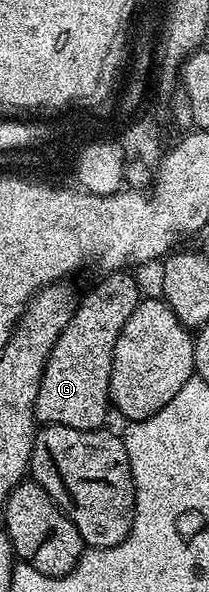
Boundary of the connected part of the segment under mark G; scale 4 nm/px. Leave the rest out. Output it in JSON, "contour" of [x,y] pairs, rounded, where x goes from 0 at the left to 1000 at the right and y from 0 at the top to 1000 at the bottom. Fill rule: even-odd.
{"contour":[[[569,456],[493,465],[493,473],[397,507],[388,502],[368,508],[325,551],[306,551],[287,571],[268,571],[268,584],[249,584],[249,598],[220,606],[220,623],[163,681],[163,706],[187,718],[263,716],[364,726],[440,726],[502,718],[507,694],[536,689],[526,633],[545,617],[545,586],[574,571],[574,557],[593,557],[593,544],[632,537],[632,524],[651,524],[670,505],[660,480],[622,463],[617,458]]]}

